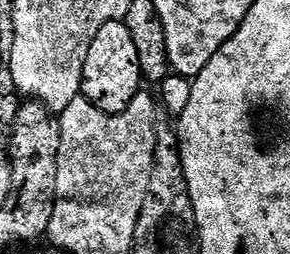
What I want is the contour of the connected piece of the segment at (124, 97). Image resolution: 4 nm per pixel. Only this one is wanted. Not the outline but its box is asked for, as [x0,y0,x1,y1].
[82,19,143,115]

